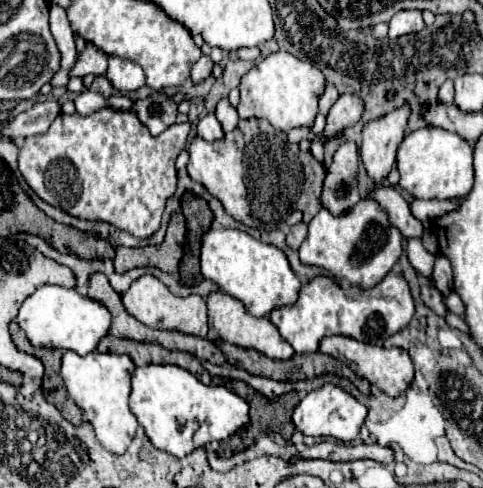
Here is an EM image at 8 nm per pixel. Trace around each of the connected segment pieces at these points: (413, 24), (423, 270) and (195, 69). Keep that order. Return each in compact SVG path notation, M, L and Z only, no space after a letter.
M402 10L402 12L392 16L388 38L394 40L394 38L400 38L404 34L420 32L422 28L424 28L424 20L422 20L422 12L420 10Z
M410 238L408 240L408 260L410 264L416 268L418 274L426 276L426 278L432 278L434 274L434 262L436 262L436 256L430 254L422 240L420 238Z
M200 56L200 60L192 66L192 74L190 74L190 78L194 80L194 82L202 82L206 76L210 76L210 72L212 72L212 66L214 66L214 62L210 60L210 56Z

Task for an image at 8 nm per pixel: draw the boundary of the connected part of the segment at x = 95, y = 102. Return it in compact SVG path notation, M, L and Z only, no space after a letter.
M88 90L88 94L82 92L82 94L78 94L78 98L76 98L78 112L84 112L84 114L88 114L90 110L96 112L96 110L100 110L100 106L106 106L106 104L108 104L108 102L106 102L106 98L104 98L102 94L90 92L90 90Z

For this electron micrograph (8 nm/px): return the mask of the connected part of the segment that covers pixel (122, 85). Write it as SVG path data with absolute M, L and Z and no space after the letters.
M108 56L108 72L106 72L106 78L120 92L138 90L140 86L144 86L144 72L142 72L142 68L136 62L126 60L126 58Z

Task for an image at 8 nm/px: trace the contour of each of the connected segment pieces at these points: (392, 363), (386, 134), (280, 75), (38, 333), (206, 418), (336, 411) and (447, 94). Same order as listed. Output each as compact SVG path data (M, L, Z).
M324 336L320 340L320 352L324 354L332 354L334 358L340 358L344 364L348 364L358 376L366 378L370 384L378 386L382 392L386 392L388 396L400 396L406 386L410 384L410 380L414 378L414 366L412 360L408 356L406 350L402 348L384 348L384 346L376 346L376 344L366 344L360 342L356 338L350 336Z
M408 106L398 108L378 120L372 120L362 130L362 146L360 156L368 176L380 186L390 170L396 166L396 150L404 138L406 122L408 122Z
M274 52L242 76L236 110L240 118L266 118L284 132L300 126L310 128L318 114L318 96L324 92L324 84L324 74L312 62L304 62L288 52Z
M46 284L24 300L16 320L20 328L26 332L32 346L74 350L76 354L84 356L96 348L96 344L104 334L108 334L112 316L102 302L88 296L80 296L76 288Z
M176 364L136 366L132 374L130 408L144 426L150 442L176 458L184 458L192 450L232 436L250 422L248 402L226 386L206 386L192 372Z
M324 384L312 392L308 392L300 404L294 408L292 420L296 430L306 436L334 436L342 442L352 442L360 434L360 426L364 424L368 408L360 404L350 392L336 384Z
M447 80L438 92L438 100L444 104L453 104L454 101L454 84L451 80Z

